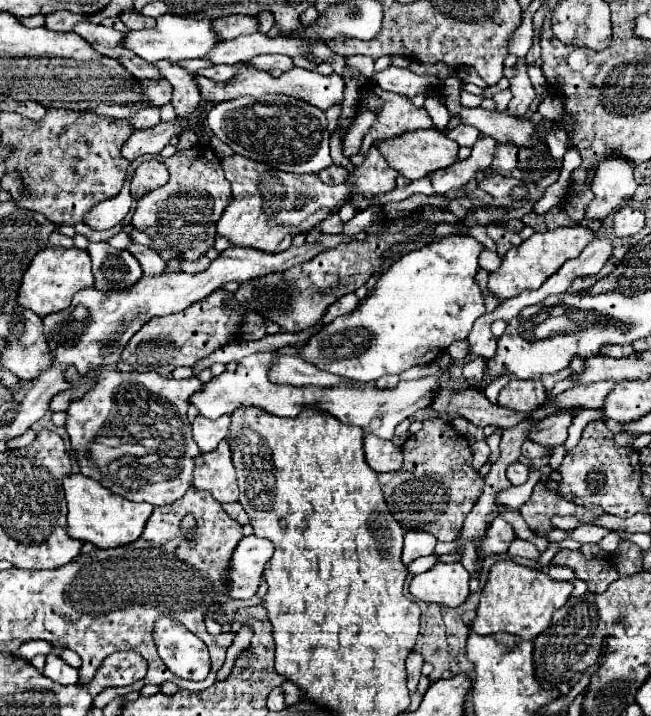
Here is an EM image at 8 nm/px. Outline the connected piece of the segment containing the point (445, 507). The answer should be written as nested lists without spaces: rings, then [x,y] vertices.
[[[431,418],[421,432],[403,444],[403,466],[399,472],[379,474],[385,502],[403,530],[423,530],[441,542],[457,538],[465,516],[481,496],[483,478],[471,466],[471,448],[463,434],[449,422]]]

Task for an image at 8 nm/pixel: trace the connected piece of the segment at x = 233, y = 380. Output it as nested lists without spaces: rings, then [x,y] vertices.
[[[277,351],[257,352],[245,356],[235,372],[225,370],[219,376],[213,376],[211,382],[205,384],[203,390],[191,396],[191,404],[211,420],[219,416],[233,414],[237,408],[257,406],[273,416],[295,418],[303,408],[317,408],[321,406],[323,412],[335,416],[343,424],[359,426],[363,432],[371,432],[379,438],[393,438],[397,424],[405,418],[411,418],[417,410],[427,408],[433,404],[433,396],[441,392],[441,378],[439,374],[417,378],[417,380],[401,380],[393,388],[379,388],[377,384],[337,384],[337,386],[289,386],[289,384],[273,384],[267,378],[267,370],[279,358]]]

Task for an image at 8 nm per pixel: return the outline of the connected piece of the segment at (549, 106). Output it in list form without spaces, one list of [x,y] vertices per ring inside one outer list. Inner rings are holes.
[[[547,96],[541,102],[541,116],[545,120],[561,122],[561,118],[563,118],[563,102],[559,100],[559,96]]]

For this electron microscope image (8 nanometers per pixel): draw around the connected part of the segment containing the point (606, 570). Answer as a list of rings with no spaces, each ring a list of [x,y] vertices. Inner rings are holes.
[[[559,550],[551,564],[555,566],[569,566],[575,572],[575,578],[587,584],[587,590],[593,594],[605,592],[611,582],[619,578],[617,564],[613,558],[585,558],[581,552],[575,550]]]

